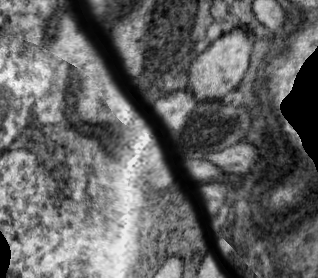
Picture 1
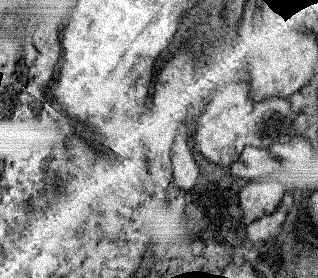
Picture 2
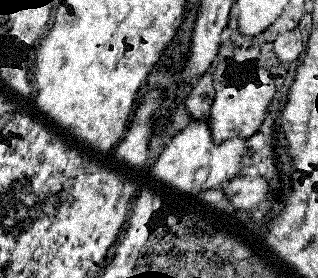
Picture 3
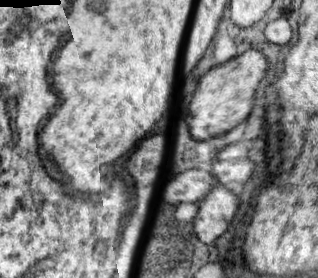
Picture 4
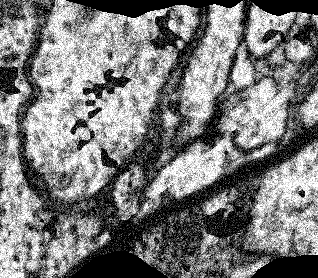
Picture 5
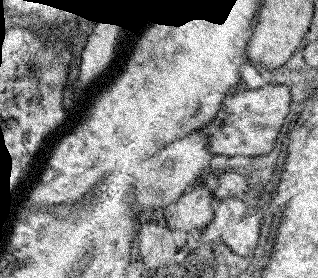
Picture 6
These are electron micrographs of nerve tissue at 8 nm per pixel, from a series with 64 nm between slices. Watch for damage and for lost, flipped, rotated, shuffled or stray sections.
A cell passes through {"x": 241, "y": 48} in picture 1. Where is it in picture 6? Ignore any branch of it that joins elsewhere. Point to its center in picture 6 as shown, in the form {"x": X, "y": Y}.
{"x": 247, "y": 130}

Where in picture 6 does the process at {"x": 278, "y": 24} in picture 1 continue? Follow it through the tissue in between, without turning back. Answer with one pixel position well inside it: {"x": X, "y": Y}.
{"x": 315, "y": 54}

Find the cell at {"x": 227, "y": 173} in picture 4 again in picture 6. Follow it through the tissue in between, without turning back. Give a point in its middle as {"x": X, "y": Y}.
{"x": 235, "y": 185}

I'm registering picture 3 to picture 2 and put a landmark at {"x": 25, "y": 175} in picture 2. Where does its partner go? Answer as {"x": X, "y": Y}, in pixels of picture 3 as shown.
{"x": 10, "y": 162}

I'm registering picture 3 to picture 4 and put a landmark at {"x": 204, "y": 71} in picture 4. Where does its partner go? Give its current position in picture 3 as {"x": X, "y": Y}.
{"x": 216, "y": 84}

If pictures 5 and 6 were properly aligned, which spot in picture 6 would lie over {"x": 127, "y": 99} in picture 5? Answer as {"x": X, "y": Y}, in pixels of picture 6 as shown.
{"x": 124, "y": 104}

